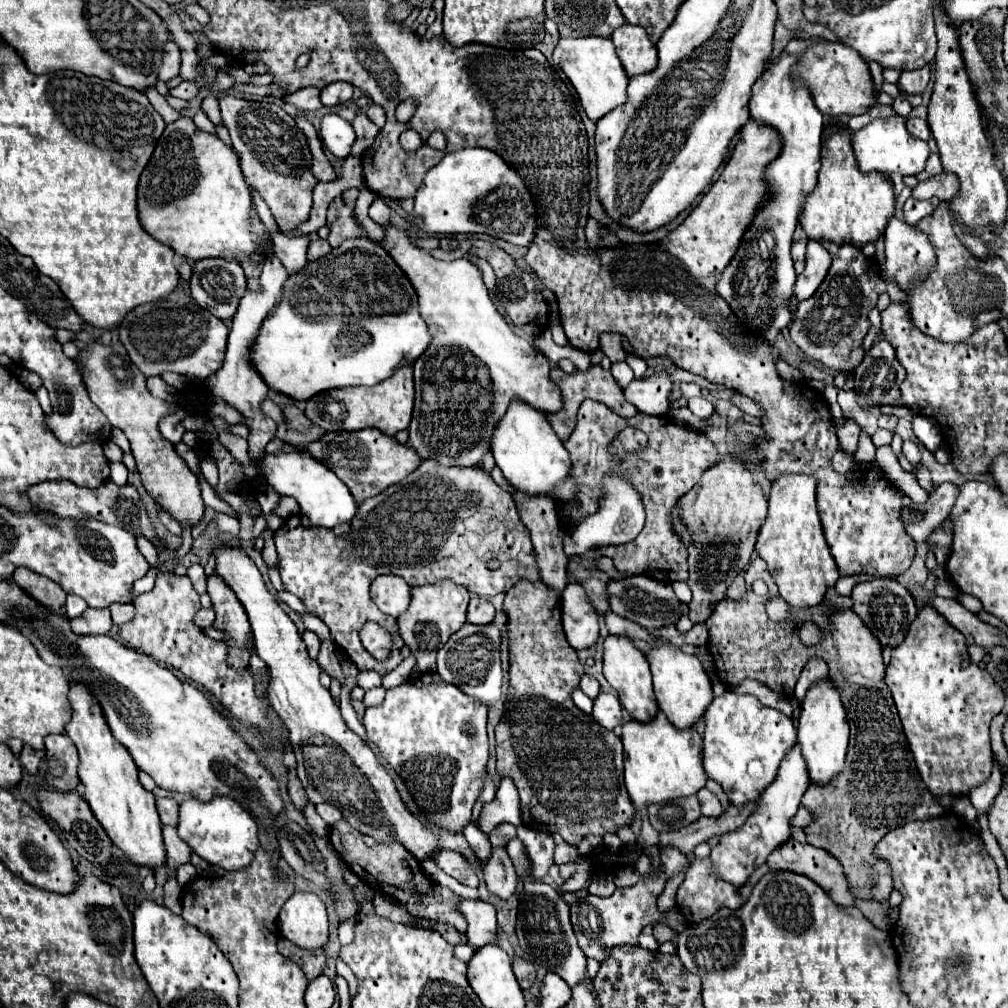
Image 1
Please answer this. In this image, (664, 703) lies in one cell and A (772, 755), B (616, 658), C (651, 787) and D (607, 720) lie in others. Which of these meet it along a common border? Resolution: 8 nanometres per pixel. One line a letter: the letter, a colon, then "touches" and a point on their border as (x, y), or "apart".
A: touches (707, 707)
B: touches (652, 682)
C: touches (674, 723)
D: apart

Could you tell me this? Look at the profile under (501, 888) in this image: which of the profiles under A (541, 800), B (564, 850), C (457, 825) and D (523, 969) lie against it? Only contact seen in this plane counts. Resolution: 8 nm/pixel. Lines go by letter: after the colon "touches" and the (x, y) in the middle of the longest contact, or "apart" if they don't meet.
A: apart
B: apart
C: apart
D: apart

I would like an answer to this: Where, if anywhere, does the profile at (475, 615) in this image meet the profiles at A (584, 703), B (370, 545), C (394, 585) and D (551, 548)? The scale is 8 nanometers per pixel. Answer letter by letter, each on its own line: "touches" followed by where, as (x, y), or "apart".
A: apart
B: touches (479, 596)
C: apart
D: apart

